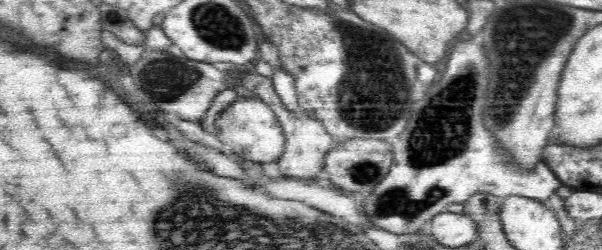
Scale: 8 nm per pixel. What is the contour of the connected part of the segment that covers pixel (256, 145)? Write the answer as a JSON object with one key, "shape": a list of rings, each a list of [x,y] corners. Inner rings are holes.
{"shape":[[[237,97],[234,103],[222,110],[213,123],[216,136],[224,143],[225,149],[244,163],[276,162],[285,150],[285,135],[282,124],[278,121],[274,110],[258,97]]]}

